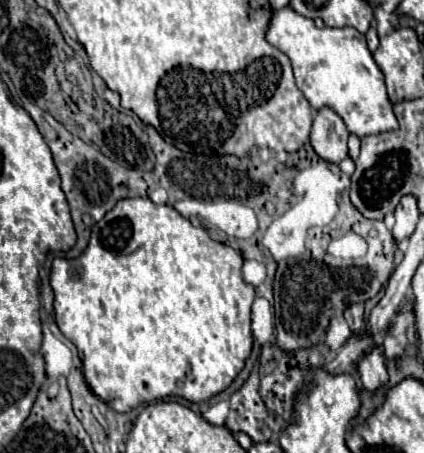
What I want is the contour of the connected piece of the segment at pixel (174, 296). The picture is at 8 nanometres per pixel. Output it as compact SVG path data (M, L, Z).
M149 198L119 200L115 204L115 208L111 212L107 212L93 226L91 240L89 240L89 246L85 248L85 252L75 260L57 258L51 268L51 288L55 292L55 302L53 302L55 322L59 326L59 330L63 332L63 336L69 338L77 346L81 362L83 362L83 374L85 374L85 380L87 380L89 388L93 390L93 394L97 394L103 402L111 402L109 406L113 410L129 412L129 410L137 408L139 404L153 402L153 400L167 398L167 396L179 396L189 402L205 402L205 400L221 394L223 390L227 390L231 386L231 382L235 380L235 376L243 370L245 360L249 358L251 346L253 346L251 304L255 300L255 294L253 294L253 286L243 282L241 264L243 264L243 258L239 252L235 252L233 248L229 248L221 242L211 240L211 236L203 228L195 228L187 218L183 218L171 206L167 206L167 204L157 206Z

